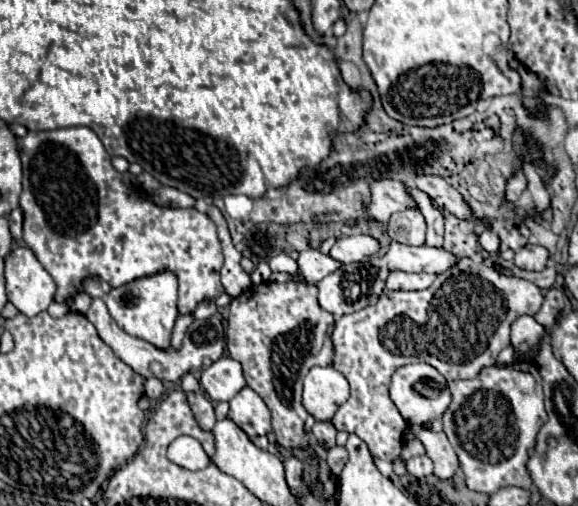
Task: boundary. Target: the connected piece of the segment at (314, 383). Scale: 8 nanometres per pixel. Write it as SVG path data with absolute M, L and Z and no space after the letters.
M313 367L307 373L305 385L303 385L303 407L317 421L331 421L337 407L343 405L347 401L347 397L349 397L349 381L337 369L333 369L333 367Z

